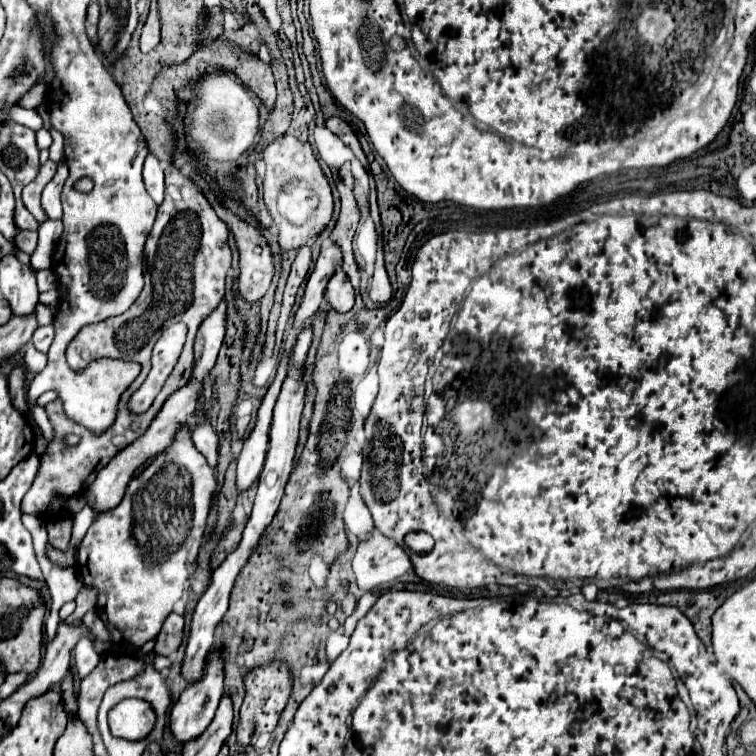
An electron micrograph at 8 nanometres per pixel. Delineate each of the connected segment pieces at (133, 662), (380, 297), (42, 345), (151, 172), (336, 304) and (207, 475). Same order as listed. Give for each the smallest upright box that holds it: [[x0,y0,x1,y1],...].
[[78,654,144,738],[370,254,392,304],[32,326,54,354],[144,156,164,206],[324,270,354,312],[76,424,216,646]]

